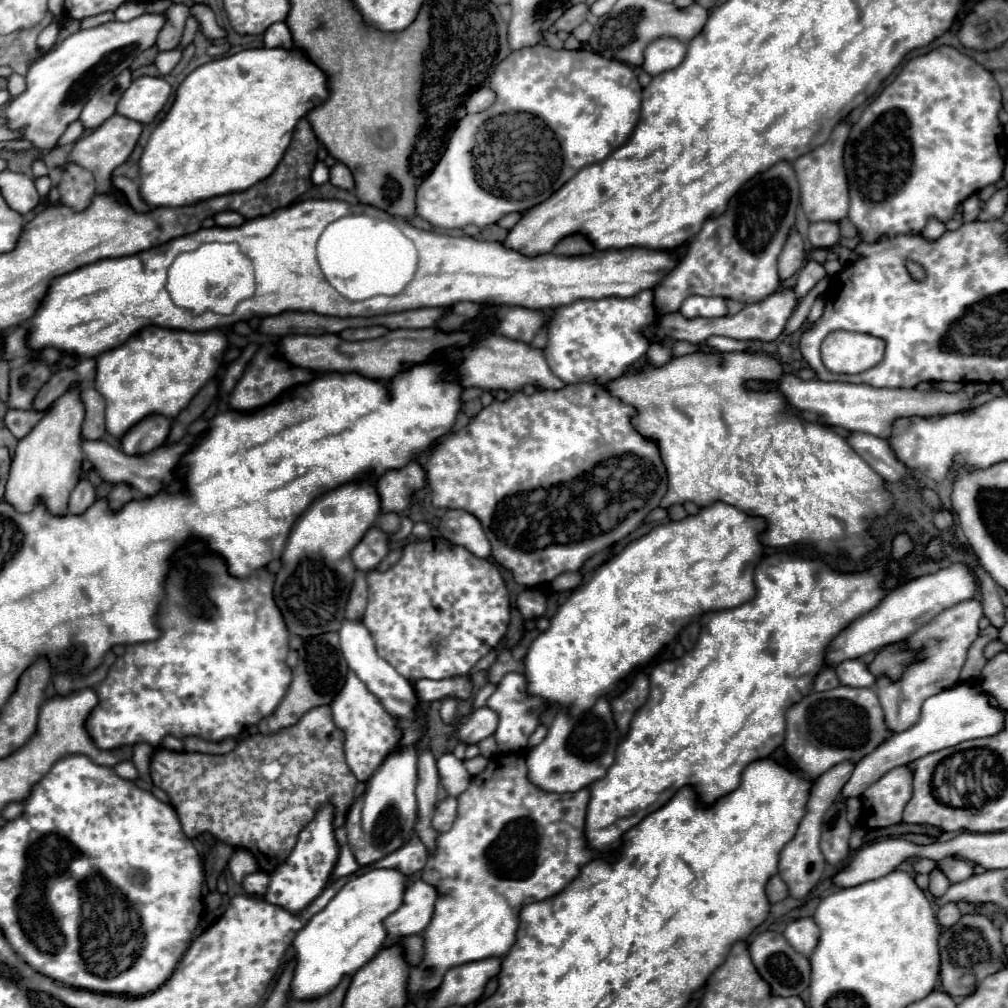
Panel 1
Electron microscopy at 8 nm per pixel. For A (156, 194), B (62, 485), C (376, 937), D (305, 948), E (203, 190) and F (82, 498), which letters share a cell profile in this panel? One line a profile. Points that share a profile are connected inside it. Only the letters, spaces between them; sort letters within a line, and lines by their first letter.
A E
B
C D
F

